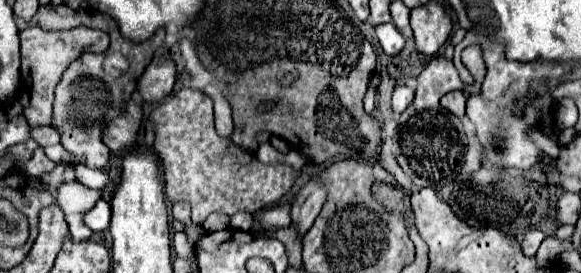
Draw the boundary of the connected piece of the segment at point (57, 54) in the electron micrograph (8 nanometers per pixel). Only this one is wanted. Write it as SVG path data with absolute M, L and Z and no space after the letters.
M29 27L21 31L21 105L31 127L49 125L53 89L61 79L61 73L67 69L69 61L75 61L81 53L93 51L103 53L109 47L109 35L99 29L69 29L69 31L43 31L39 27Z

